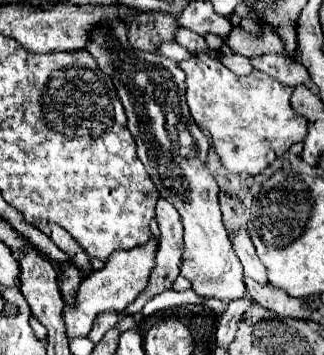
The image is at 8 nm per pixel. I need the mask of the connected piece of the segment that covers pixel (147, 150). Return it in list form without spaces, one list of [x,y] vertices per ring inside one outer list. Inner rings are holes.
[[[118,18],[90,30],[86,52],[90,52],[98,62],[98,68],[112,78],[118,98],[128,114],[128,130],[136,140],[138,158],[160,196],[166,196],[182,216],[184,248],[180,274],[192,282],[192,290],[198,296],[218,300],[242,298],[246,292],[242,264],[236,258],[222,224],[216,180],[204,166],[210,142],[194,124],[184,100],[184,72],[174,60],[130,48],[126,40],[126,24]]]

